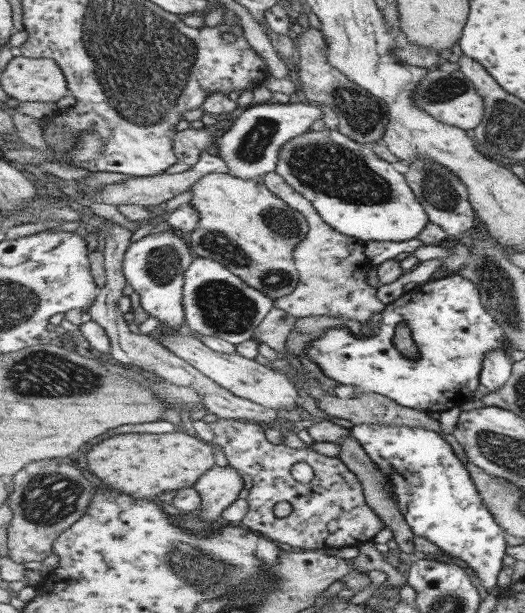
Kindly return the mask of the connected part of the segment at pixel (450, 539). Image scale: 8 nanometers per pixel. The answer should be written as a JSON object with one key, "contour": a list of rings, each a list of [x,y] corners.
{"contour":[[[382,424],[355,425],[353,437],[387,475],[400,512],[416,537],[436,543],[443,551],[466,561],[477,573],[487,594],[498,583],[498,573],[508,551],[506,531],[484,504],[473,475],[456,457],[452,445],[438,433],[424,427],[392,427]]]}

